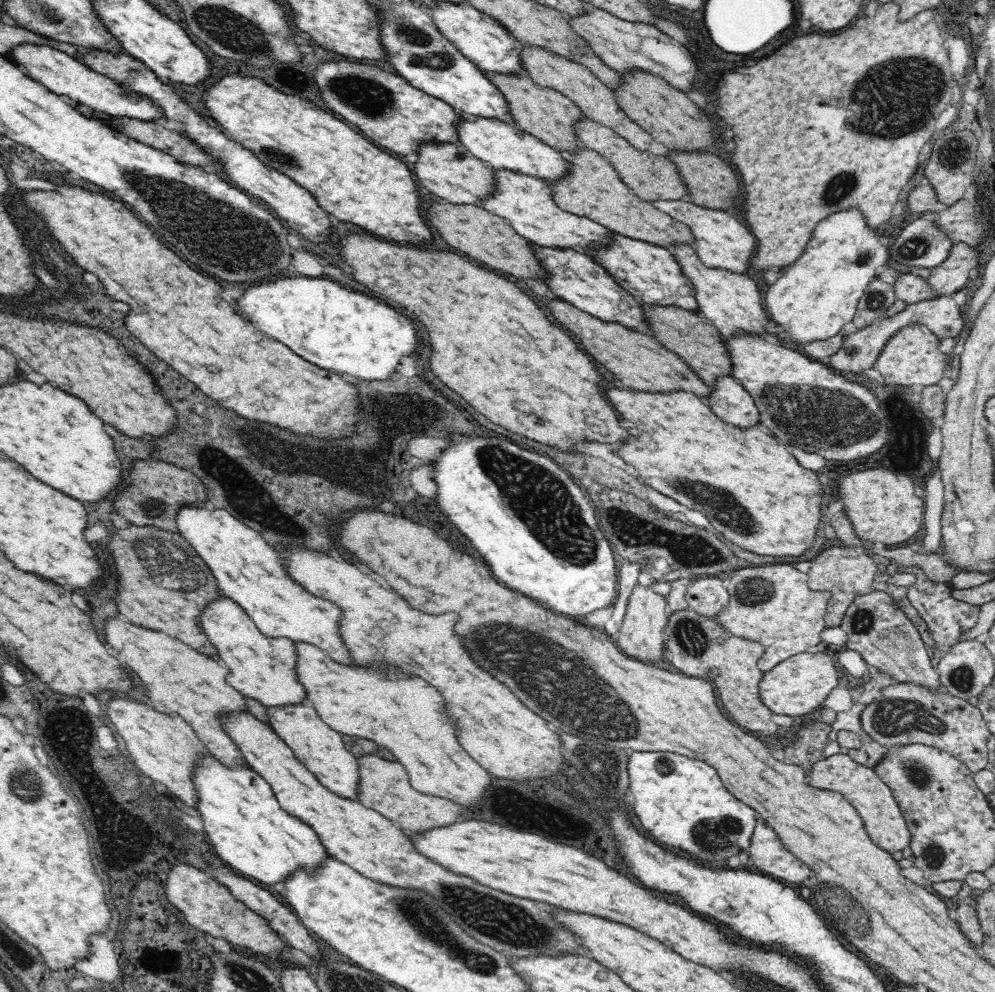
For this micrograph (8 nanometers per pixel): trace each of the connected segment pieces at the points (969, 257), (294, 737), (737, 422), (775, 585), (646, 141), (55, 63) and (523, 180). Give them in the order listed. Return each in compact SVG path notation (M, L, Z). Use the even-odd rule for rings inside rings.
M954 243L950 249L950 256L930 269L927 283L935 294L949 295L972 283L973 276L979 266L977 247L966 243Z
M308 702L266 708L269 724L294 753L294 756L329 790L338 796L356 799L359 783L357 757L345 748L341 733L336 732L318 716Z
M717 376L704 402L724 422L736 427L754 427L761 421L755 400L734 377Z
M776 564L776 566L760 566L760 568L744 568L730 571L721 576L727 588L730 600L728 606L717 614L720 624L734 636L764 642L772 640L778 644L782 640L784 646L764 648L764 656L758 660L758 668L762 672L774 668L794 654L808 652L810 646L816 646L820 632L825 628L825 614L831 597L830 591L813 591L809 587L809 576L798 571L794 564ZM762 592L762 594L758 594ZM780 628L780 632L776 632ZM788 630L788 634L786 634Z
M532 45L522 47L520 60L525 72L536 84L566 95L578 108L581 108L586 117L611 128L634 148L641 151L647 151L650 148L653 140L650 134L626 116L626 113L617 105L613 89L602 84L602 81L589 68L552 53L548 49L532 47Z
M17 44L7 53L11 56L11 60L24 70L26 75L32 77L32 80L38 81L54 94L63 96L73 104L81 104L81 106L87 106L91 110L105 112L114 117L127 116L154 122L165 120L163 110L149 98L133 96L131 92L123 90L115 80L90 70L80 60L76 60L76 58L72 58L72 56L54 49L50 45Z
M493 169L493 177L496 192L486 197L486 200L482 202L482 207L500 216L528 241L552 248L566 247L586 255L590 249L603 247L611 241L612 231L608 228L585 216L561 210L558 204L554 203L552 187L544 179L522 174L520 171L504 169Z

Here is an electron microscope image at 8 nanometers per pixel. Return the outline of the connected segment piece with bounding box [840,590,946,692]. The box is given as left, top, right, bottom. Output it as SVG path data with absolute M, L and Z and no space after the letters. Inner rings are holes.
M871 590L865 595L857 596L848 606L840 626L847 634L845 648L861 654L872 671L889 673L892 684L914 683L930 691L943 689L946 692L940 683L939 674L930 663L930 656L926 653L920 632L898 607L893 593Z

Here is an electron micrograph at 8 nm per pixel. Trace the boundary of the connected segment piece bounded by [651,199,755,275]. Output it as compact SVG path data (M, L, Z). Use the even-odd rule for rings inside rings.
M654 200L651 204L658 210L673 216L676 221L690 228L695 240L695 251L707 267L722 268L735 273L753 272L752 257L755 254L752 232L742 226L736 218L722 210L711 210L691 203L687 200Z

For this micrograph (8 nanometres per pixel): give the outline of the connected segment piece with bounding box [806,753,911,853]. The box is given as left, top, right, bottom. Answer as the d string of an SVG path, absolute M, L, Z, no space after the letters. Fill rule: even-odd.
M838 753L815 762L806 781L814 788L842 793L862 817L872 842L882 850L893 853L909 846L911 834L906 818L902 815L890 787L882 782L873 768L857 763L850 755Z

